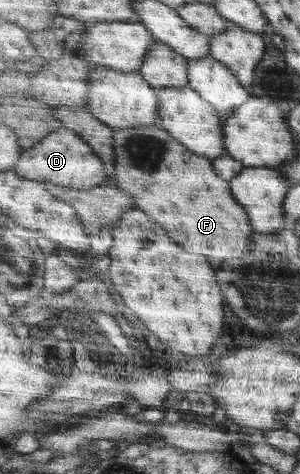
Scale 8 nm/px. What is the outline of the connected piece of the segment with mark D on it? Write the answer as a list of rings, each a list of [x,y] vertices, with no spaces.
[[[66,127],[54,131],[40,144],[35,145],[34,149],[26,151],[26,157],[22,157],[16,169],[18,173],[22,173],[23,178],[84,190],[97,188],[111,178],[105,162],[96,153],[93,145],[76,131]]]

